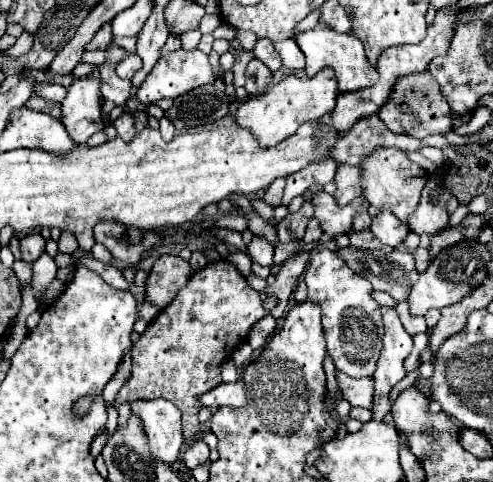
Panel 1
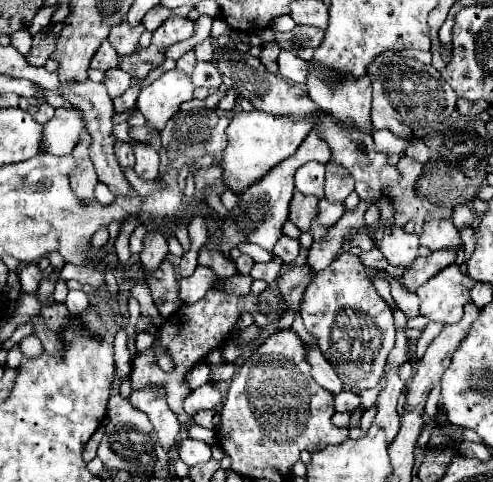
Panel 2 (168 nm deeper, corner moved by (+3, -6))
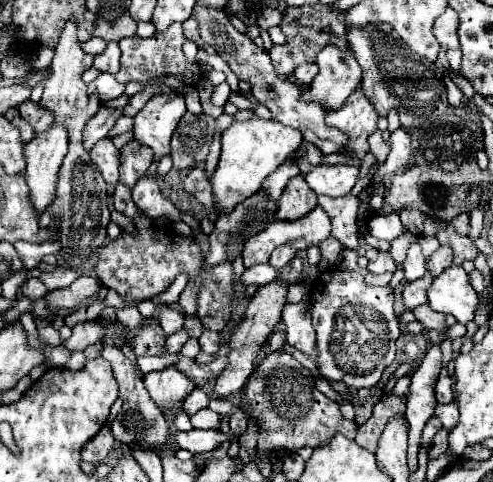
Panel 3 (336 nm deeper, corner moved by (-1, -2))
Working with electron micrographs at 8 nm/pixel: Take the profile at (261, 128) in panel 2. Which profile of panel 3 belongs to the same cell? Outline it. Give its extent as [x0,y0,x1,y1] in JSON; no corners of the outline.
[209,117,303,213]

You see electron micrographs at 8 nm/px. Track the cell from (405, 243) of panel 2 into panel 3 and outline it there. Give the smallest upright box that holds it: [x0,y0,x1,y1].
[403,243,427,281]

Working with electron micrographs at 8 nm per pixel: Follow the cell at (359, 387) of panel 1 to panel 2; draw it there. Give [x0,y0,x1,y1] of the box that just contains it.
[307,349,343,395]

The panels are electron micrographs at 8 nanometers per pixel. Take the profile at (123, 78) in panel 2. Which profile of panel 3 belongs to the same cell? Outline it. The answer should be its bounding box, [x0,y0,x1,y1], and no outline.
[89,73,125,103]

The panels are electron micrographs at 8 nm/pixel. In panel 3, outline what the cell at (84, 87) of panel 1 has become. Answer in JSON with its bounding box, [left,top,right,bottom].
[23,125,67,213]

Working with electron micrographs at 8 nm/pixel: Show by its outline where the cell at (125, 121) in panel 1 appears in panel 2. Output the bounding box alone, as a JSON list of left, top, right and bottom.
[115,141,135,167]

